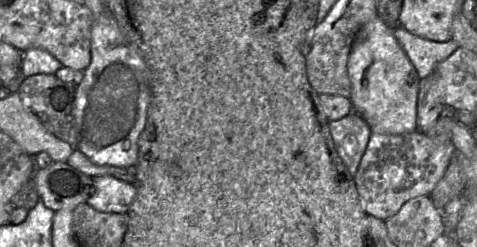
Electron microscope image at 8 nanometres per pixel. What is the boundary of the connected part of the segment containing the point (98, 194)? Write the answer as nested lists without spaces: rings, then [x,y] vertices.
[[[109,175],[92,177],[93,191],[87,200],[91,207],[109,213],[127,213],[137,195],[134,183]]]

